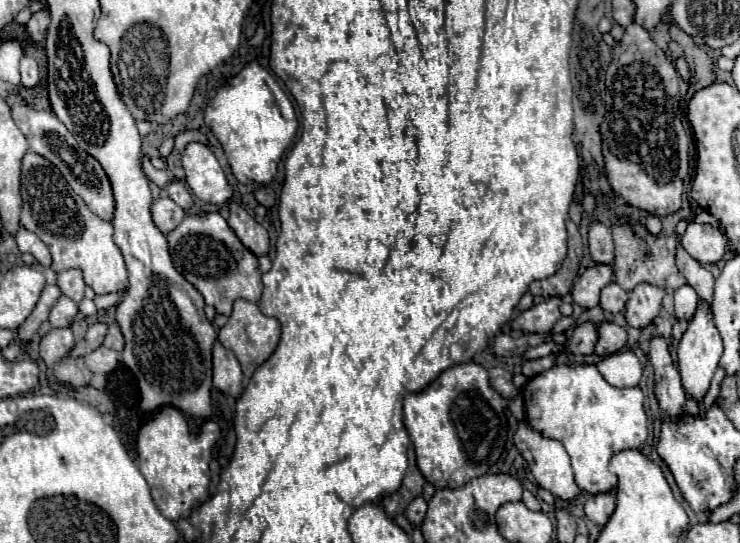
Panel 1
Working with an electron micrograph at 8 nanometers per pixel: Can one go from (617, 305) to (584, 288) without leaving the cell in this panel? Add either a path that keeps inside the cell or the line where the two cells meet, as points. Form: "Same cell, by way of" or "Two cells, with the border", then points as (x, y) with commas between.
Two cells, with the border (599, 305), (602, 288), (604, 288), (604, 286), (607, 286), (608, 284), (610, 284), (610, 282), (613, 282), (614, 280)

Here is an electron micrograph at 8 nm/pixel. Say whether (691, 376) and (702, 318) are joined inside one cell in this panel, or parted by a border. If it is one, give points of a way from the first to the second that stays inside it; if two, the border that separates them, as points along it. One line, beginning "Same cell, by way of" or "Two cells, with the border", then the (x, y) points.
Same cell, by way of (694, 351)

